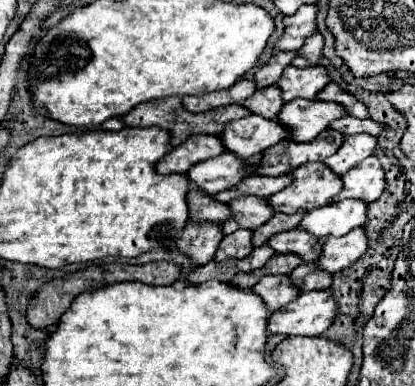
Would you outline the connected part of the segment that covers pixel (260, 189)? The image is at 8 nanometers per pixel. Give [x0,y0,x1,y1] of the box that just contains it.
[236,174,294,198]

